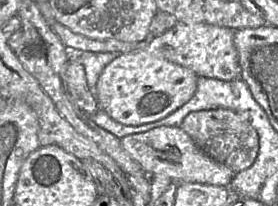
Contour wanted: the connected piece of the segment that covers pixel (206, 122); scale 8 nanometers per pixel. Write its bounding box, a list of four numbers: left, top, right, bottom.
[180,108,259,174]

